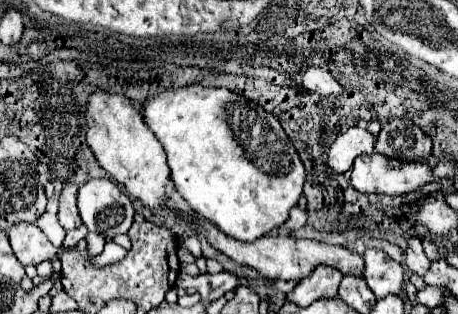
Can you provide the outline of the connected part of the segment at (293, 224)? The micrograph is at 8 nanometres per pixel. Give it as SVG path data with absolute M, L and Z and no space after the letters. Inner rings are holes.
M299 205L292 208L289 213L289 219L286 222L290 231L298 230L303 227L308 219L307 212L303 211Z

